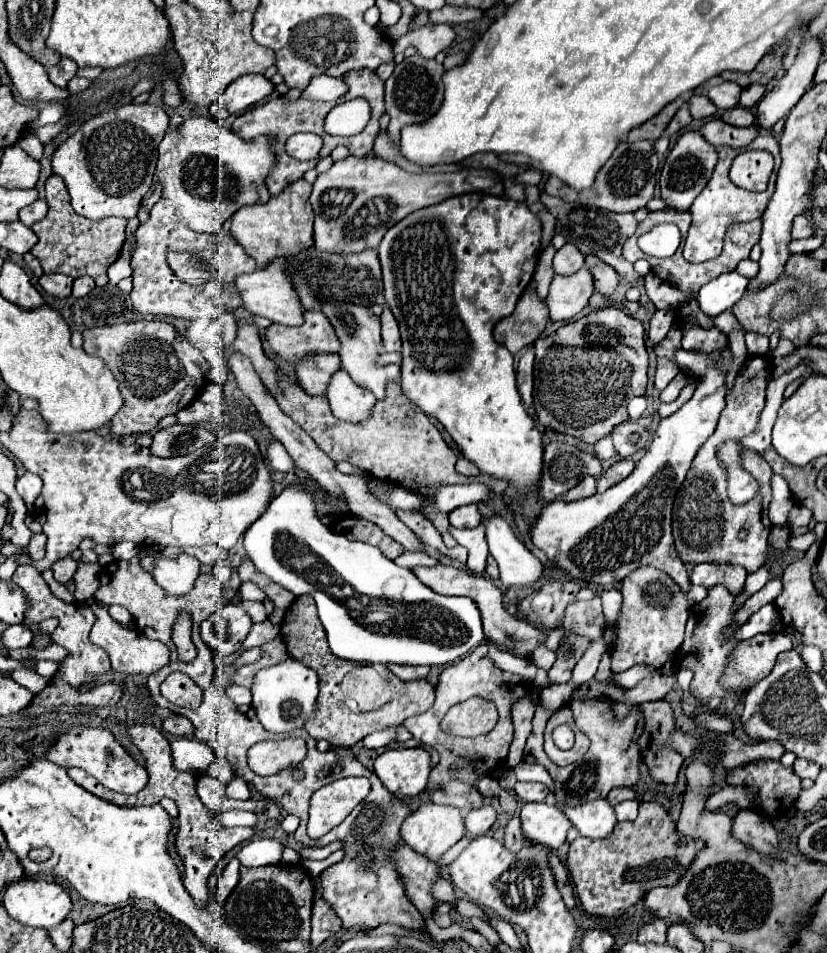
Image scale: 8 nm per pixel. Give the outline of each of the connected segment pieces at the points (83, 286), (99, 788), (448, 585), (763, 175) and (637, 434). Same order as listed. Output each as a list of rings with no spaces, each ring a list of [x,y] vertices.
[[[81,276],[81,278],[77,278],[77,280],[73,282],[73,296],[75,296],[75,298],[83,298],[83,296],[87,296],[93,288],[95,288],[95,282],[93,282],[89,276]]]
[[[131,724],[129,726],[129,736],[131,742],[143,752],[145,760],[147,760],[147,772],[149,772],[149,782],[147,786],[137,792],[135,796],[123,796],[117,794],[109,788],[105,788],[103,784],[97,784],[97,780],[93,776],[89,776],[85,770],[69,770],[69,776],[75,780],[75,784],[79,784],[81,788],[89,790],[91,794],[105,798],[113,804],[119,806],[147,806],[147,804],[155,804],[159,802],[163,796],[169,796],[171,800],[175,800],[177,808],[179,808],[179,834],[177,834],[177,852],[183,858],[185,864],[185,872],[183,872],[183,884],[187,888],[187,892],[193,896],[193,900],[197,900],[197,904],[201,904],[201,908],[207,908],[207,900],[209,900],[209,878],[217,866],[217,862],[237,844],[251,840],[255,830],[253,828],[225,828],[219,824],[219,820],[215,820],[213,816],[209,818],[209,810],[201,804],[197,792],[195,792],[195,780],[197,776],[191,772],[179,772],[173,768],[173,758],[171,758],[171,746],[167,742],[167,738],[163,736],[161,730],[153,728],[151,724]]]
[[[437,564],[437,566],[433,566],[433,568],[421,568],[421,566],[417,566],[417,568],[413,568],[413,574],[415,574],[423,584],[427,584],[433,592],[439,592],[439,594],[445,594],[445,596],[469,596],[469,598],[479,606],[479,610],[481,610],[485,636],[487,636],[489,640],[493,640],[497,646],[515,652],[515,656],[519,656],[519,658],[531,658],[533,650],[535,650],[537,646],[541,646],[541,644],[547,646],[549,650],[557,650],[557,646],[559,646],[559,642],[561,642],[561,638],[563,638],[563,636],[561,636],[563,630],[557,630],[557,628],[555,628],[555,630],[545,630],[545,632],[541,632],[539,628],[533,628],[533,626],[529,626],[527,622],[521,622],[521,620],[517,620],[515,616],[511,616],[511,614],[503,608],[503,604],[501,604],[501,590],[499,590],[499,586],[497,586],[493,580],[485,578],[485,576],[469,574],[469,572],[465,572],[465,570],[457,570],[457,568],[453,568],[453,566],[443,566],[443,564]]]
[[[743,152],[733,160],[731,172],[737,172],[737,184],[754,192],[766,190],[773,172],[774,158],[769,152]]]
[[[623,422],[619,424],[613,432],[611,432],[615,450],[623,456],[623,458],[631,458],[635,452],[643,450],[649,446],[651,436],[645,428],[641,428],[637,422]]]

